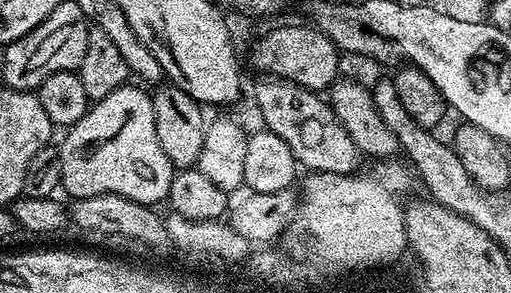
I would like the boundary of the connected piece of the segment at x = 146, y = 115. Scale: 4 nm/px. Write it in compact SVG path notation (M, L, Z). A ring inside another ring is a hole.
M132 85L120 86L101 102L92 102L82 120L67 127L65 134L68 135L65 136L64 143L59 143L58 149L62 160L60 184L63 193L69 194L69 199L117 194L150 207L155 207L156 202L163 203L167 199L174 167L166 152L162 152L162 144L158 144L158 128L154 128L154 104L151 93L139 85Z

